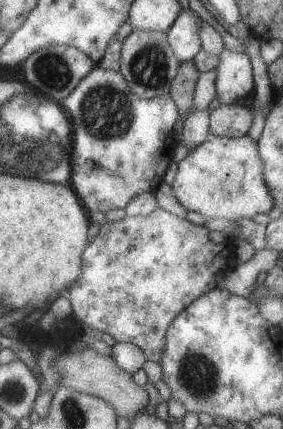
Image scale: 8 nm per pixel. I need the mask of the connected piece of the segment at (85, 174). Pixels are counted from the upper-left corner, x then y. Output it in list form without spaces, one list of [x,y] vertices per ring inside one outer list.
[[[94,65],[93,69],[76,85],[76,88],[64,100],[59,102],[59,105],[65,110],[68,119],[71,121],[72,130],[72,151],[71,155],[71,188],[77,193],[80,198],[80,203],[88,214],[100,211],[105,214],[110,209],[124,209],[128,202],[136,195],[141,193],[153,192],[164,175],[164,171],[168,164],[174,159],[176,143],[174,141],[175,130],[180,122],[180,116],[176,105],[168,94],[150,100],[139,99],[135,97],[129,90],[126,81],[123,81],[123,76],[116,71],[105,71],[98,65]]]

